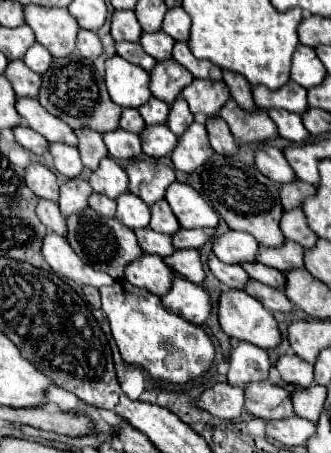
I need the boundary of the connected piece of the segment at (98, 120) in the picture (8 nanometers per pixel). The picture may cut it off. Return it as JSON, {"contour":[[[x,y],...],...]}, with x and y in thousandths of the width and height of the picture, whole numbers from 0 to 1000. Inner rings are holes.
{"contour":[[[199,124],[163,128],[145,159],[127,163],[127,190],[115,203],[115,225],[163,256],[193,265],[211,283],[278,283],[302,296],[350,287],[369,238],[344,230],[326,212],[314,168],[284,150],[278,132],[254,132],[248,124]],[[181,216],[199,216],[181,225]]]}

